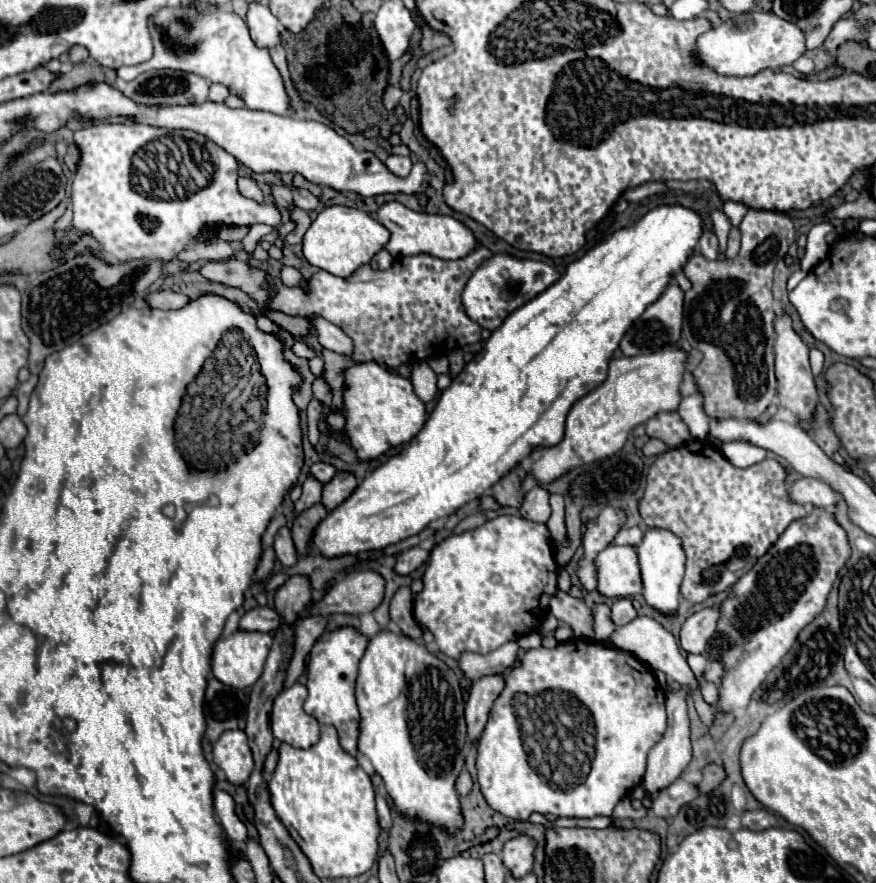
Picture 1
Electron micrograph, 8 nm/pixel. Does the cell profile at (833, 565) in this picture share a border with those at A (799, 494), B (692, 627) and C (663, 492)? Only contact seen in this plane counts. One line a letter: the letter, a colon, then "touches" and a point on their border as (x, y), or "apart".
A: touches (820, 508)
B: touches (719, 618)
C: touches (764, 553)

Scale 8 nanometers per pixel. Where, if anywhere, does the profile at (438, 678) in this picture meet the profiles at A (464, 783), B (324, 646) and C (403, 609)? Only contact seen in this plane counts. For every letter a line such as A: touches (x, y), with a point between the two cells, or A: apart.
A: touches (455, 782)
B: touches (356, 699)
C: touches (407, 635)

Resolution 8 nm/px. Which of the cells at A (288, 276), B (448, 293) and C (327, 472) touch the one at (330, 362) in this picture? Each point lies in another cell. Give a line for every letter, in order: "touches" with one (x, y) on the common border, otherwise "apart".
A: apart
B: touches (355, 359)
C: apart

